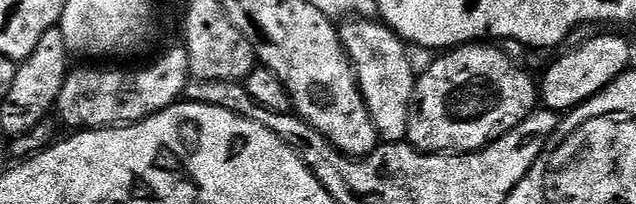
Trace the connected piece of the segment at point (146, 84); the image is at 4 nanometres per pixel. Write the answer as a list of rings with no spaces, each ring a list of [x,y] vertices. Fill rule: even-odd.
[[[180,44],[141,70],[95,70],[92,66],[95,65],[84,64],[81,70],[69,69],[60,99],[54,107],[55,113],[60,113],[59,121],[72,126],[68,128],[76,132],[105,130],[108,126],[129,126],[131,122],[141,122],[181,101],[190,81],[188,57]]]

